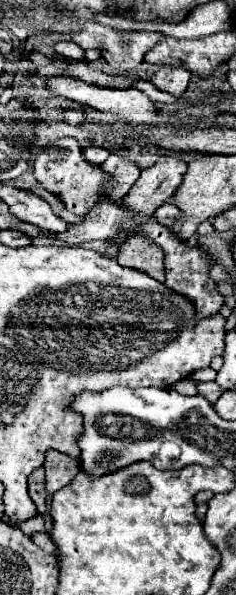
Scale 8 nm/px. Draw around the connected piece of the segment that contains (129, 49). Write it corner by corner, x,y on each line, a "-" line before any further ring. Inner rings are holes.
86,21
80,31
70,35
72,41
76,41
84,49
100,49
102,57
120,71
132,71
144,59
144,55
164,37
164,33
158,31
120,35
112,27
100,25
96,21

